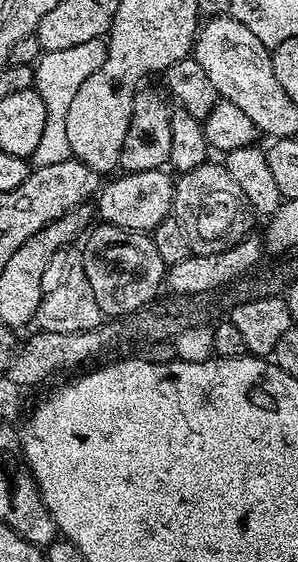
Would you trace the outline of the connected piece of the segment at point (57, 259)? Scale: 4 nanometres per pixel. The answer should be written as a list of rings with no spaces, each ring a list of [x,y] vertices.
[[[71,246],[63,247],[50,257],[50,265],[46,265],[46,273],[42,273],[42,297],[38,301],[38,309],[34,320],[35,326],[50,333],[82,333],[86,329],[94,329],[102,316],[98,309],[98,300],[94,297],[94,289],[90,289],[90,281],[86,281],[84,256]]]

